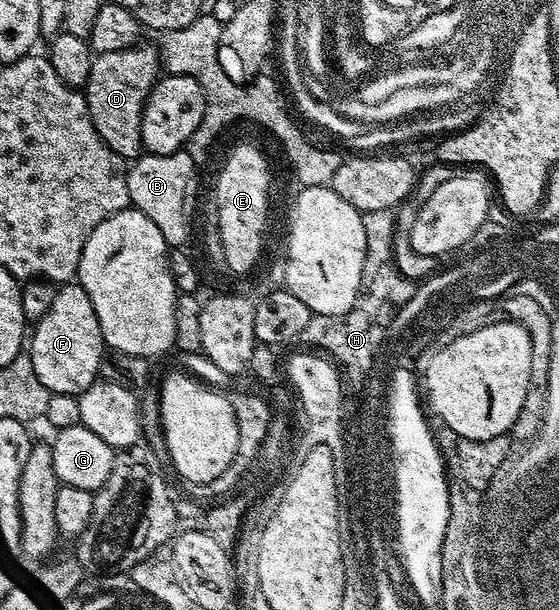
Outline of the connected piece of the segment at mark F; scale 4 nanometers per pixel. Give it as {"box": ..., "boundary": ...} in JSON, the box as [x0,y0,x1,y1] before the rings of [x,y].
{"box":[29,284,105,396],"boundary":[[[63,284],[56,289],[52,307],[42,319],[34,323],[29,334],[29,351],[32,368],[39,371],[44,391],[52,395],[79,396],[100,377],[99,365],[103,362],[105,343],[103,333],[93,312],[89,296],[78,284]]]}

